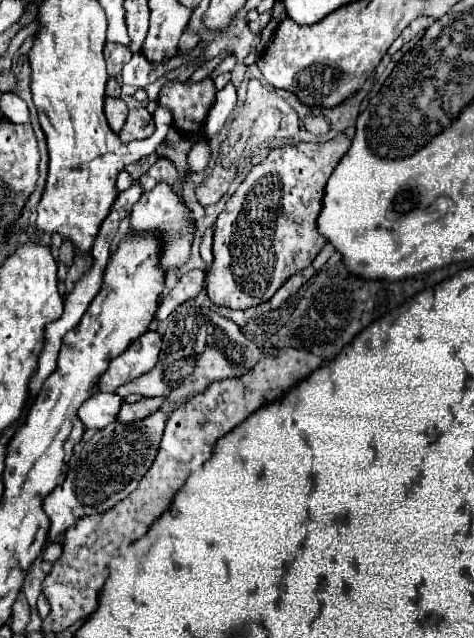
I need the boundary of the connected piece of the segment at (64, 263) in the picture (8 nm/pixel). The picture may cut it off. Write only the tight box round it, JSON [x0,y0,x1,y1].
[57,240,73,282]

